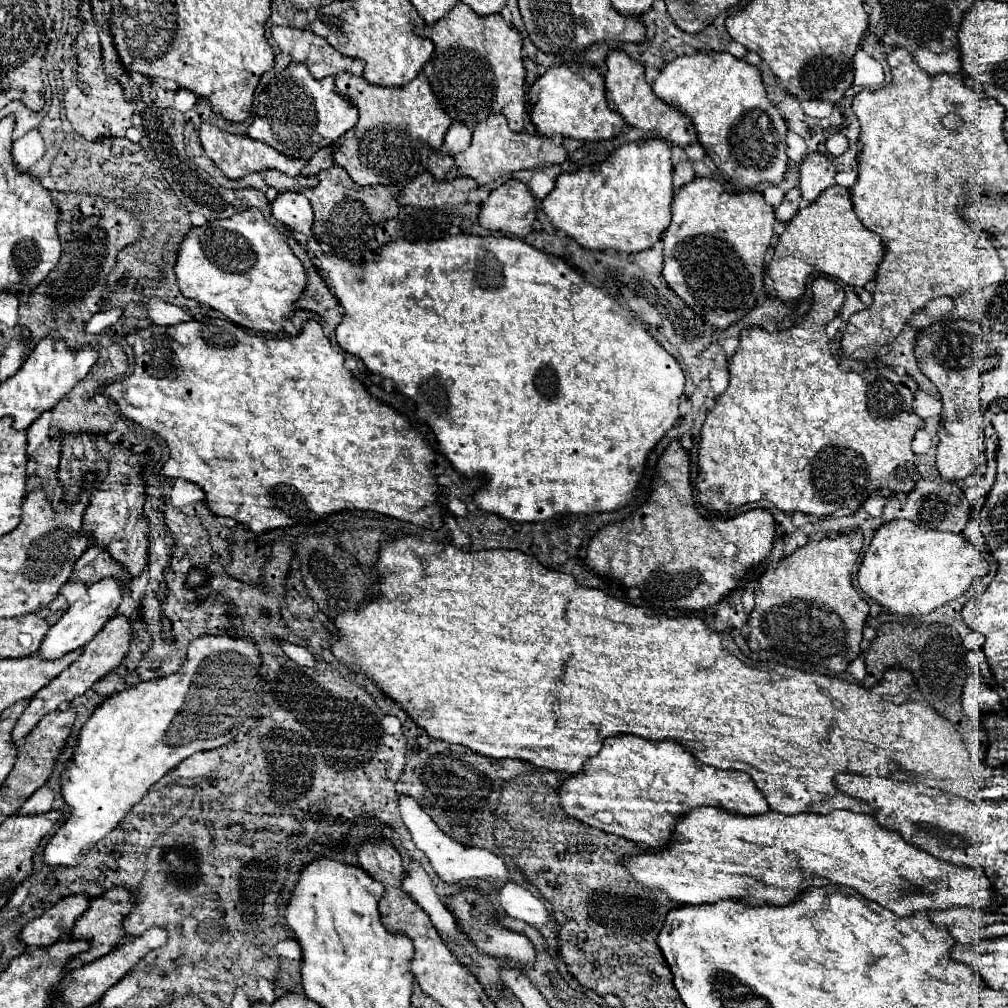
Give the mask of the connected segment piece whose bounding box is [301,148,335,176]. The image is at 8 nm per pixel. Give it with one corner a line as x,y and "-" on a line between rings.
321,148
321,150
317,150
313,156
311,156
311,160
305,164
305,168
301,170
301,174
303,176
317,176
317,172
319,170
325,170
325,168
329,168
329,166
333,166
335,162
333,162
333,152
331,152
331,148

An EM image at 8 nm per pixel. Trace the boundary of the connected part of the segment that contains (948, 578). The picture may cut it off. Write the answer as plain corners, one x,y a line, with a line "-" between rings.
911,520
883,524
863,554
857,580
861,590
893,614
929,614
961,596
975,578
989,572
989,562
963,536
925,530

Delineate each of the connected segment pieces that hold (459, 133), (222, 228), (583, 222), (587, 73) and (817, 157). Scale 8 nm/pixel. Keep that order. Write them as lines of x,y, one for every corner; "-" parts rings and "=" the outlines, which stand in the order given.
451,124
447,134
445,134
445,142
443,142
443,148
447,154
455,156
459,152
463,152
465,148
469,148
471,144
471,130
465,126
465,124
=
249,208
233,218
207,222
201,228
191,228
189,236
183,240
175,264
177,284
185,298
207,304
221,312
227,320
249,328
253,332
269,332
281,334
283,320
291,320
295,314
293,304
301,298
307,286
307,272
301,260
293,254
287,244
287,236
281,234
273,224
265,220
265,216
257,208
=
647,138
617,148
595,170
579,168
575,172
563,172
541,204
551,224
565,230
583,248
611,248
631,254
651,248
671,224
671,178
671,146
661,138
=
577,62
573,66
551,66
529,88
531,122
543,136
563,136
577,140
611,140
623,132
625,120
609,108
603,88
603,76
597,68
=
809,152
807,158
801,162
801,194
807,202
815,202
817,196
835,184
835,164
827,154

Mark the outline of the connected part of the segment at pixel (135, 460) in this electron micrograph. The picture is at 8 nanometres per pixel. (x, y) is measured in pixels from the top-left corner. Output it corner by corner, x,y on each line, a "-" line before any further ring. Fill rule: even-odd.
73,432
63,436
61,464
57,472
59,480
63,482
63,498
67,502
77,500
77,494
81,494
85,474
87,472
97,474
95,482
91,484
91,504
85,510
83,528
85,534
89,534
91,538
91,546
103,544
105,550
117,562
127,566
131,578
137,578
147,564
149,526
143,514
145,480
141,476
141,470
147,462
149,462
149,454
133,454
129,448
123,448
121,444
108,442
105,434
-
125,456
133,456
133,458
125,458

